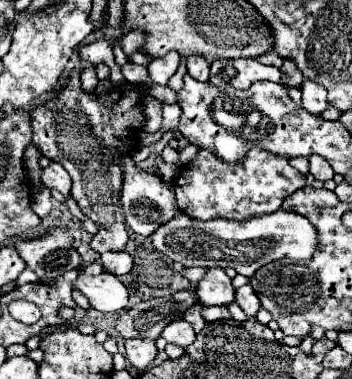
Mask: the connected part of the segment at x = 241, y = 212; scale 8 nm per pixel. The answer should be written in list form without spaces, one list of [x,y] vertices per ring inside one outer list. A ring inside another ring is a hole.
[[[201,148],[197,158],[181,168],[173,184],[179,210],[195,220],[249,220],[249,216],[265,216],[279,210],[283,200],[303,186],[305,176],[299,174],[287,158],[261,148],[251,148],[241,164],[223,162],[213,152]]]

